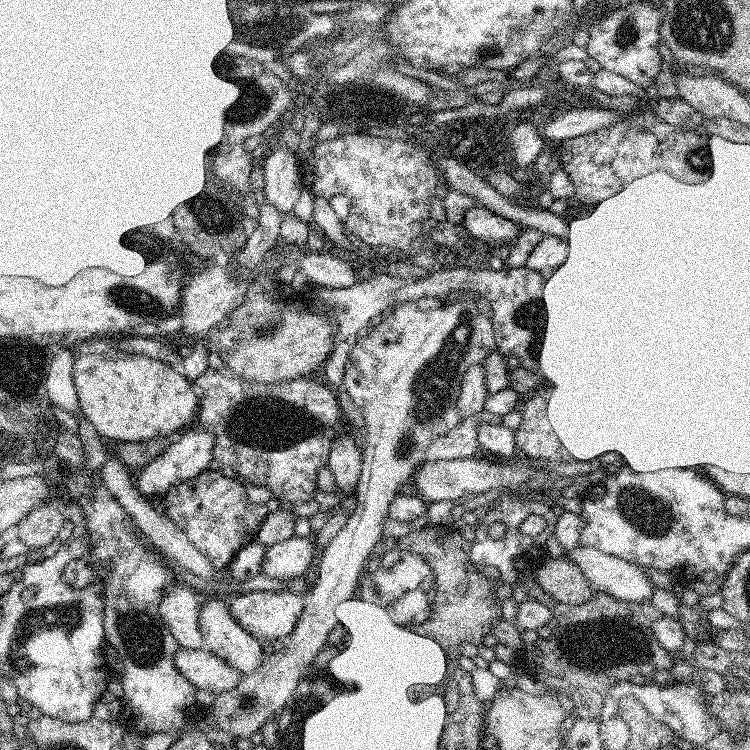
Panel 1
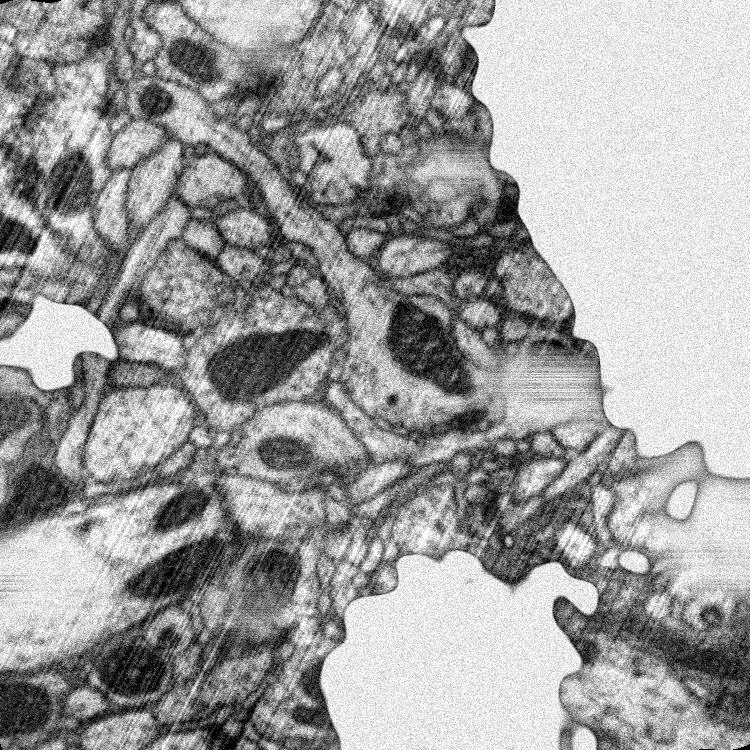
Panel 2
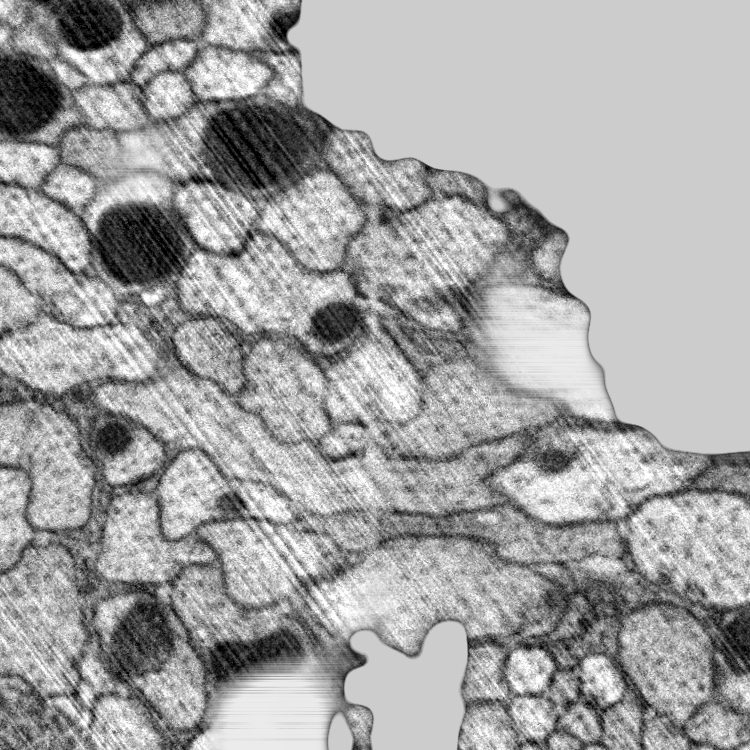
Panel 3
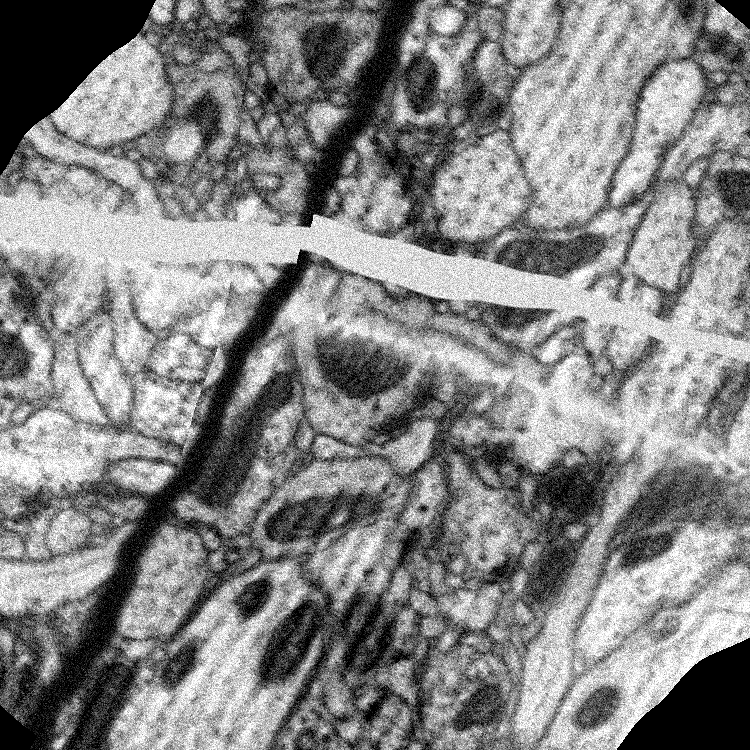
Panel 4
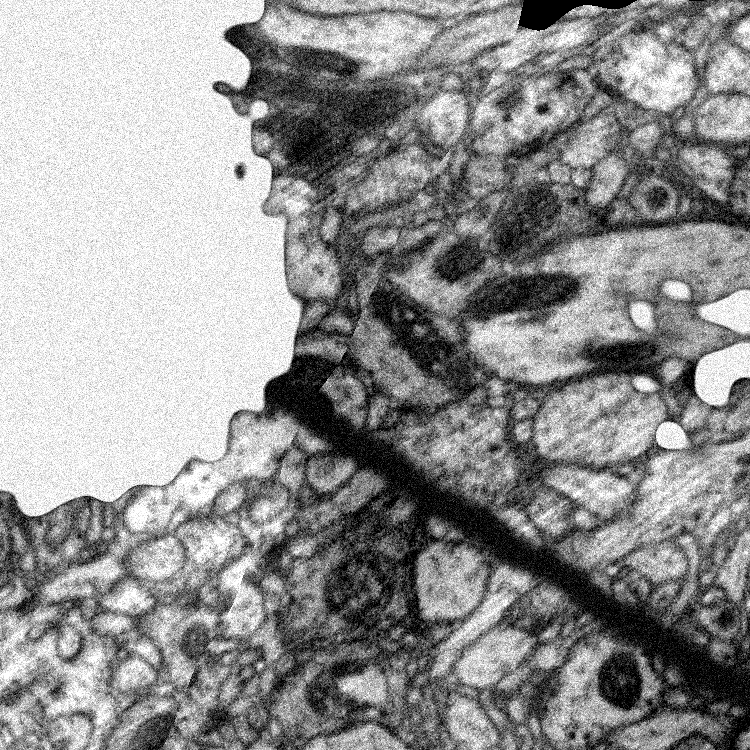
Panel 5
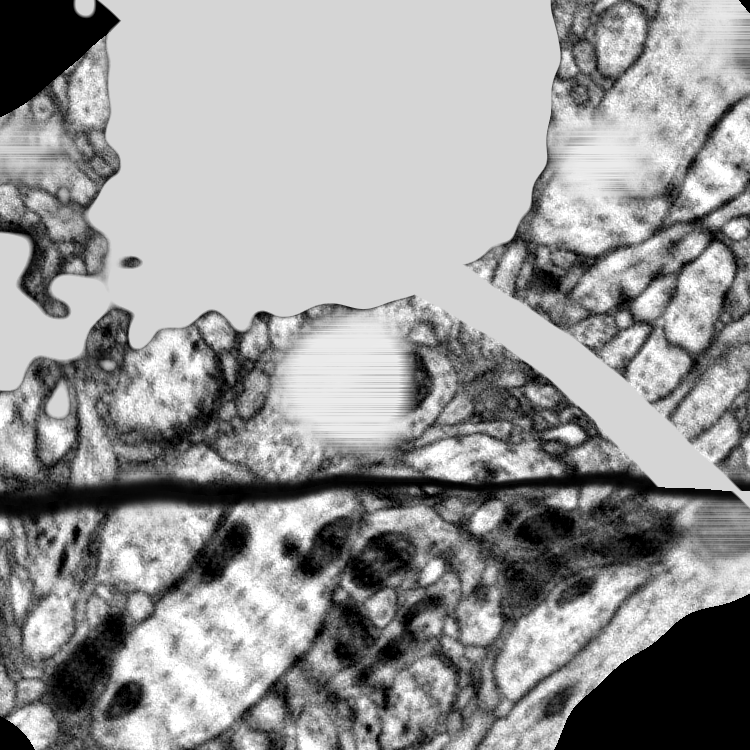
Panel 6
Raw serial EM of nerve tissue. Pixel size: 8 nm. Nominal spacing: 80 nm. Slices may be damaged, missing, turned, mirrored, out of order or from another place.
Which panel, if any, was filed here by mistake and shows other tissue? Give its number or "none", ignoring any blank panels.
3

